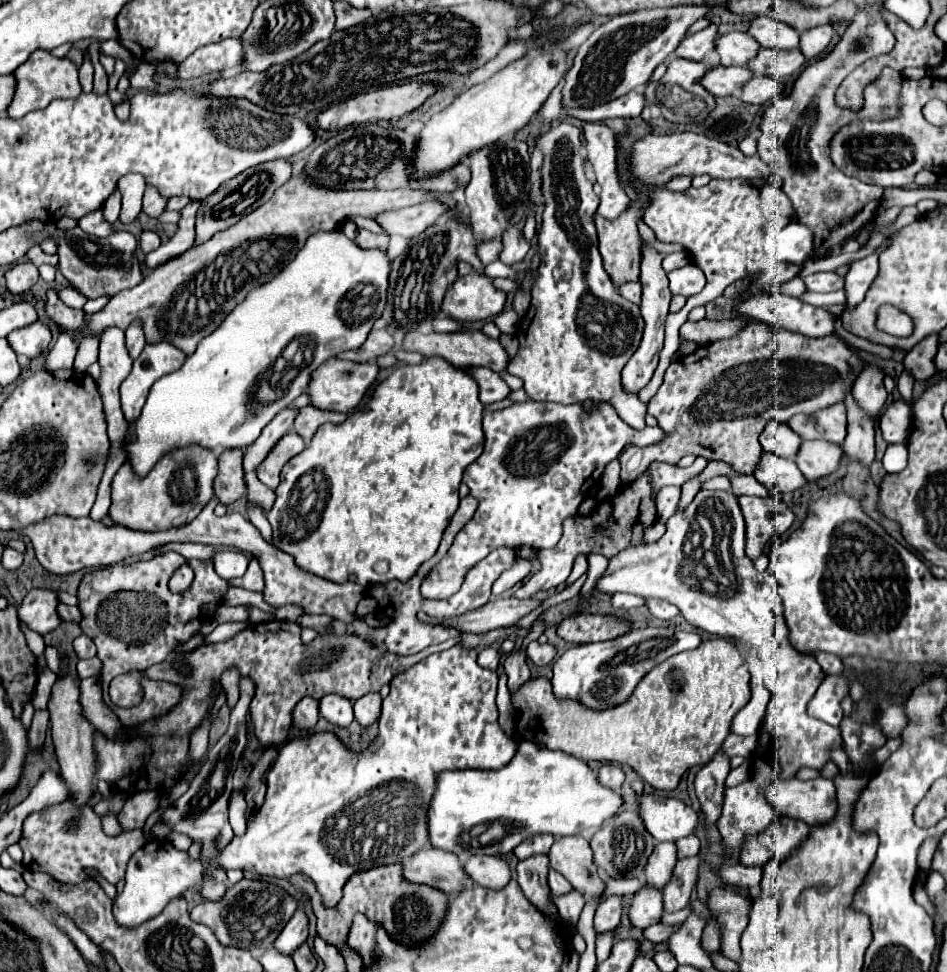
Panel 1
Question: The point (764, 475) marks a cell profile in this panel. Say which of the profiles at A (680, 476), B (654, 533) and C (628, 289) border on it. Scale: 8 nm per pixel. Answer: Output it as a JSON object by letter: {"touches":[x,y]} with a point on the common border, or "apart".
{"A":"apart","B":"apart","C":"apart"}

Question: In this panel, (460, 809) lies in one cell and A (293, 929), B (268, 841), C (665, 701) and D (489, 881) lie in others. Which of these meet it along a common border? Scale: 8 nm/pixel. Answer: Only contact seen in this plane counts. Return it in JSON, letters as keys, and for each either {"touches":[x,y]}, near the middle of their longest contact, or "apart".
{"A":"apart","B":{"touches":[458,769]},"C":{"touches":[557,750]},"D":{"touches":[484,854]}}

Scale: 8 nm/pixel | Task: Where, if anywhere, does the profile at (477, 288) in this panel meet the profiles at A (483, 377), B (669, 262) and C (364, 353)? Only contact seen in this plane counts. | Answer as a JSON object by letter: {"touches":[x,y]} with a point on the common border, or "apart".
{"A":"apart","B":"apart","C":"apart"}

